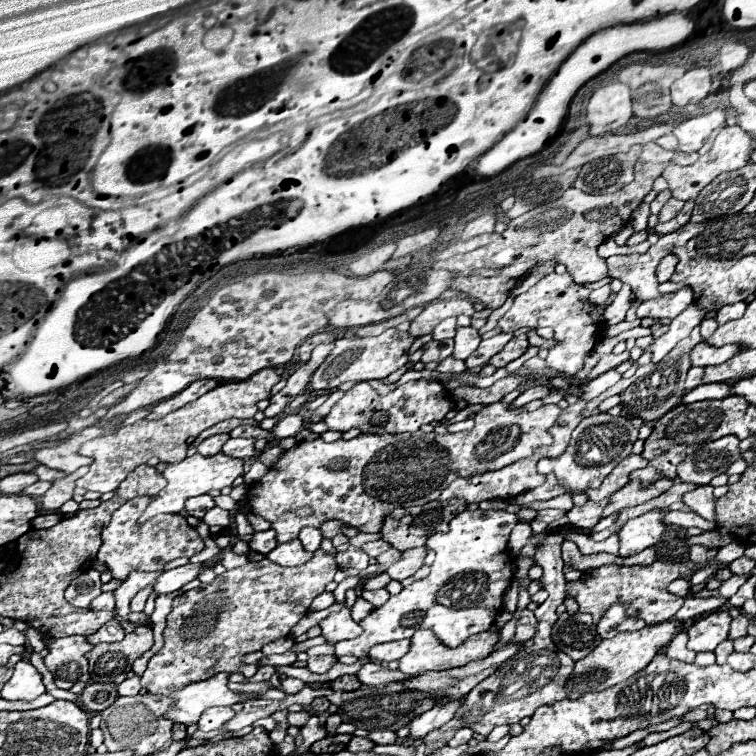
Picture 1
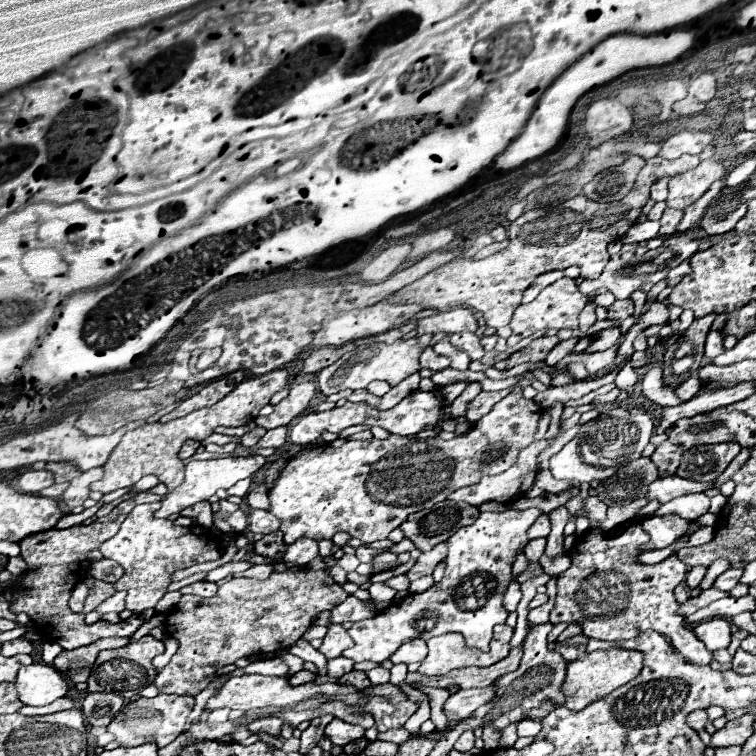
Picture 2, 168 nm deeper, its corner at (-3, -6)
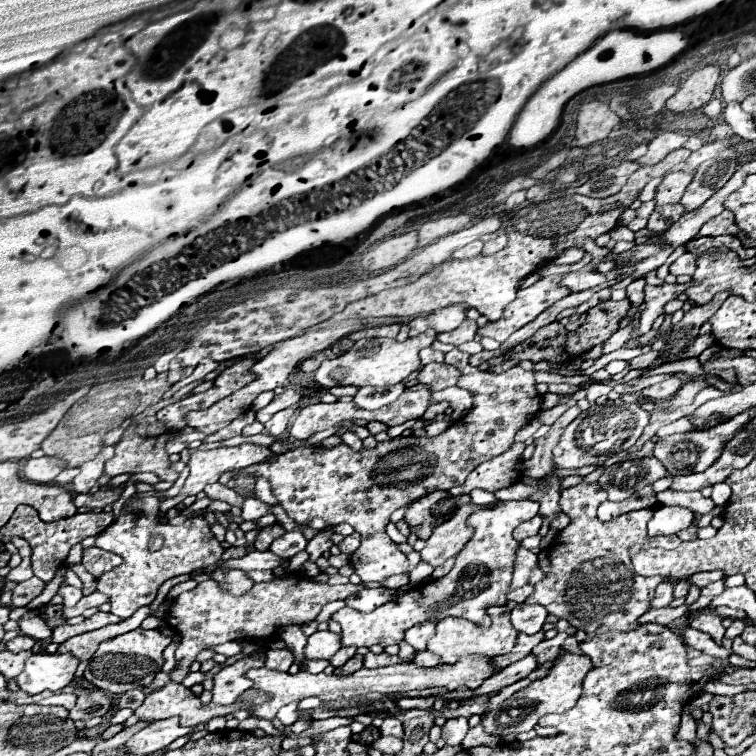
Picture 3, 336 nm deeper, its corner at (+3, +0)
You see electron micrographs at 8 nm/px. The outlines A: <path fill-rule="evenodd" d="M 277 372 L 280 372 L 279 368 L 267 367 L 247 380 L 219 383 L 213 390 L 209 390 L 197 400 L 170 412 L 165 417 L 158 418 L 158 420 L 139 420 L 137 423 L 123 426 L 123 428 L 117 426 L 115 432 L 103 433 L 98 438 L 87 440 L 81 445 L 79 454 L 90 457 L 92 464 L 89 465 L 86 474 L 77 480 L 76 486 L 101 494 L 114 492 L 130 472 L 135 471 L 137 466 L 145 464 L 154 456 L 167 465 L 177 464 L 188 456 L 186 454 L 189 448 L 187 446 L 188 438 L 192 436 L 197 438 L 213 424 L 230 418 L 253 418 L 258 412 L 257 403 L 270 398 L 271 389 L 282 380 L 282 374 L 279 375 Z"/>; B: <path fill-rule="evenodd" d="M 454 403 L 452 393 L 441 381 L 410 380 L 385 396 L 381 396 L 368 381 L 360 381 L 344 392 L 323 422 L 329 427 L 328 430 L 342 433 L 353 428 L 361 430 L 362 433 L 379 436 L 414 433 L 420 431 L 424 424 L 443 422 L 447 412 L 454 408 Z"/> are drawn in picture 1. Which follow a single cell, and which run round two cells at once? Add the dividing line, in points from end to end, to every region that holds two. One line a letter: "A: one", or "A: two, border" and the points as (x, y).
A: one
B: one

